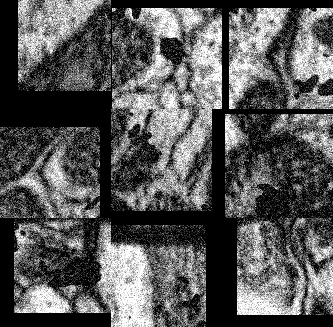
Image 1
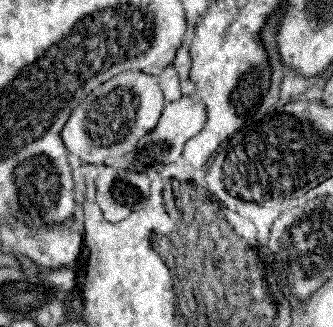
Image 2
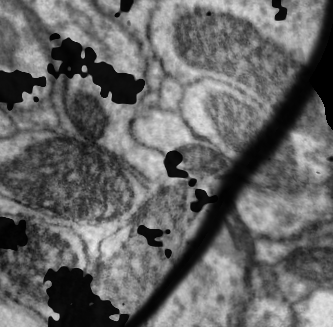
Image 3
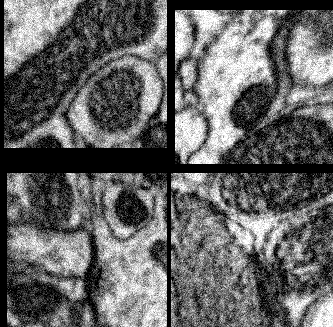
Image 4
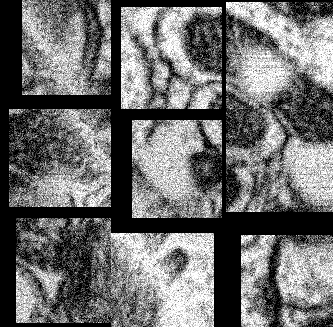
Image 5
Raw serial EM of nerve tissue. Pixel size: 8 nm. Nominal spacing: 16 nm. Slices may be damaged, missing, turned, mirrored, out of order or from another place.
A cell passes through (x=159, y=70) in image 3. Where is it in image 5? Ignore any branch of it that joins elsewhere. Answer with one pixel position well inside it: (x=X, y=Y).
(x=160, y=75)

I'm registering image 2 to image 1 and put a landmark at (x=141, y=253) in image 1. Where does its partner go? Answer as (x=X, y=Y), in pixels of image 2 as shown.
(x=161, y=268)

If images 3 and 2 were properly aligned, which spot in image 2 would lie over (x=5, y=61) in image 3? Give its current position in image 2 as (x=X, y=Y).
(x=318, y=31)

